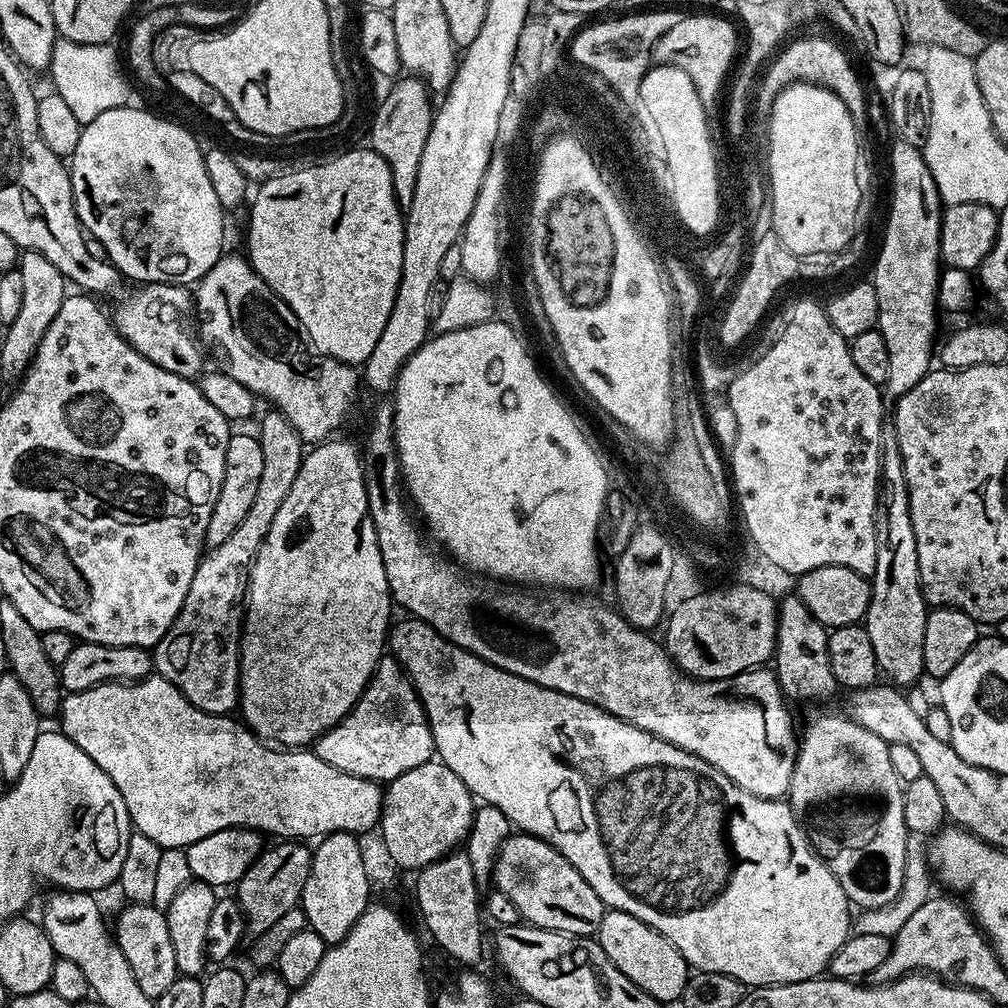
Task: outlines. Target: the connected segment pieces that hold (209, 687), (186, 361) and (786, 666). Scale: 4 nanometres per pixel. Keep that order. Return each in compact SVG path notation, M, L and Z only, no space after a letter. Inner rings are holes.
M279 410L268 411L270 412L261 418L260 432L258 431L262 446L262 478L258 482L250 514L242 518L238 530L234 530L234 534L230 534L226 542L211 547L203 555L200 565L196 568L194 582L190 582L190 590L186 590L186 602L182 602L182 610L178 610L178 618L174 618L174 622L154 649L155 671L166 677L198 710L215 716L231 713L240 703L240 638L244 631L248 575L252 572L254 558L266 538L266 530L270 530L270 522L274 522L274 514L278 514L286 494L290 494L290 486L294 486L294 478L298 478L298 470L302 466L306 451L306 445L300 439L298 430L287 417Z
M145 284L137 289L127 303L120 306L125 308L118 309L116 316L114 312L115 326L124 341L134 346L142 358L154 362L154 366L162 366L162 370L170 370L170 374L178 374L187 380L199 377L205 367L205 353L201 341L194 335L193 325L191 328L180 317L180 312L185 311L189 289L182 284Z
M794 594L781 599L777 609L779 630L776 632L774 671L785 697L792 700L828 700L838 685L830 669L827 628L812 614L809 608Z

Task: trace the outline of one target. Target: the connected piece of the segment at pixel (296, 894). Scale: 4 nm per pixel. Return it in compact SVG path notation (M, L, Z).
M276 842L265 847L259 858L242 874L242 878L234 886L234 898L240 903L244 915L245 929L253 937L258 937L282 914L287 914L300 903L300 895L306 886L306 878L310 874L313 849L304 842Z

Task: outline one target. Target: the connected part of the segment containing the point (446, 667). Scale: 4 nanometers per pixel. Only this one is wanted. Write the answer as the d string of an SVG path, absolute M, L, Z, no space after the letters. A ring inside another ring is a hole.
M404 618L390 632L390 652L396 661L404 665L404 671L416 687L428 725L432 731L432 746L440 763L450 766L464 785L472 791L477 801L489 804L502 810L509 819L511 827L521 833L537 836L550 842L568 861L590 882L590 890L598 894L605 909L622 910L626 914L634 914L634 918L642 918L646 926L658 930L686 958L693 969L701 972L717 972L730 975L747 986L763 986L765 984L789 984L803 980L815 980L827 969L830 958L842 942L846 942L850 929L854 924L853 913L848 913L850 901L842 890L838 878L829 870L827 864L816 855L808 843L804 829L796 821L792 807L783 799L767 800L761 796L742 790L722 770L710 766L702 758L626 722L622 718L604 712L585 700L574 698L570 694L562 694L558 690L550 690L546 686L538 686L526 678L518 678L472 652L462 650L453 640L438 634L421 620Z

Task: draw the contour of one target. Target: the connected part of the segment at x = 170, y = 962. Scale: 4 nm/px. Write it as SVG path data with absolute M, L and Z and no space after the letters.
M128 904L120 912L114 924L114 943L126 954L126 962L130 962L130 970L134 970L134 978L138 987L150 997L161 996L174 986L176 963L174 962L174 945L170 943L170 930L166 930L166 918L151 904Z

